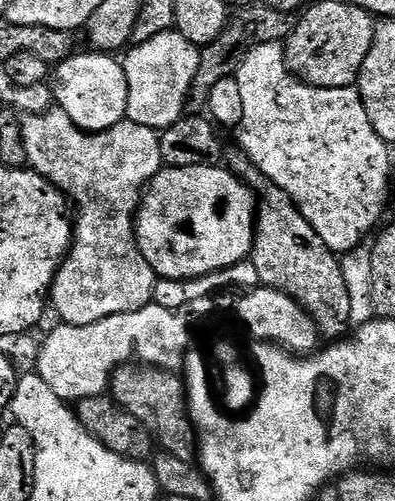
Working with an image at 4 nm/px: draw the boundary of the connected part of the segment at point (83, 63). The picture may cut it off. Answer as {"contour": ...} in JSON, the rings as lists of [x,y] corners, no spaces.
{"contour":[[[74,53],[66,62],[58,62],[51,74],[54,103],[80,130],[96,132],[110,130],[125,118],[127,108],[127,78],[125,67],[112,53]]]}

